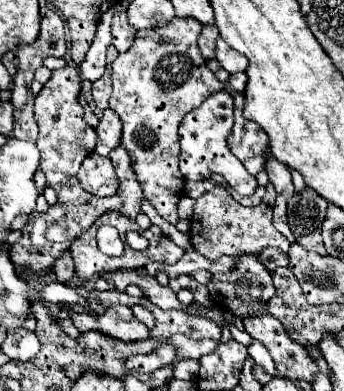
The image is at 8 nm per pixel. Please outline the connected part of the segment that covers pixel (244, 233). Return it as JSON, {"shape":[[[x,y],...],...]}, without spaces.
{"shape":[[[267,183],[265,189],[267,193],[263,201],[255,207],[239,205],[223,187],[213,187],[205,195],[201,195],[195,203],[191,229],[189,229],[193,249],[211,261],[217,261],[225,253],[253,255],[253,253],[263,251],[265,247],[277,247],[287,253],[291,243],[283,235],[279,235],[279,231],[271,223],[271,207],[275,203],[275,189],[271,183]]]}

